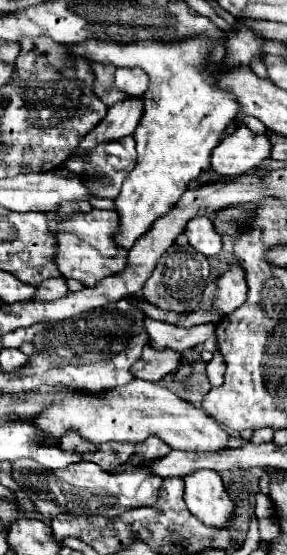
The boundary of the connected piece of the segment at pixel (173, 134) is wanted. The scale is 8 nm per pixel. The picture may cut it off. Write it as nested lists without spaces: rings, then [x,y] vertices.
[[[197,36],[177,44],[117,44],[89,40],[71,46],[75,56],[93,62],[107,62],[115,67],[139,67],[149,74],[149,88],[142,97],[143,118],[133,134],[137,142],[137,164],[127,174],[123,190],[115,198],[115,210],[121,220],[115,242],[125,250],[131,250],[133,242],[137,242],[159,216],[175,206],[191,180],[209,170],[213,148],[219,144],[219,138],[229,126],[231,118],[237,118],[239,114],[235,96],[215,88],[215,80],[211,80],[213,74],[203,62],[209,52],[209,40],[205,36]]]

